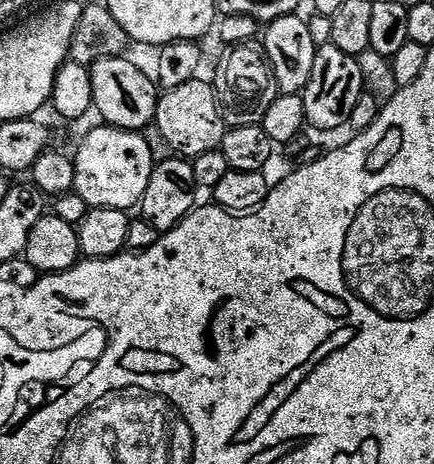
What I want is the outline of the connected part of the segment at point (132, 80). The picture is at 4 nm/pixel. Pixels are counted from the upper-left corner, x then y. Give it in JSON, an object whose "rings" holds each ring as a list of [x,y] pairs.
{"rings":[[[105,56],[103,58],[99,58],[92,64],[90,68],[91,73],[91,83],[92,83],[92,97],[93,97],[93,105],[94,110],[96,111],[96,114],[100,114],[102,119],[100,119],[102,122],[105,122],[110,127],[117,127],[121,128],[124,131],[140,131],[146,130],[146,126],[149,124],[149,126],[156,120],[157,115],[157,105],[158,101],[160,99],[159,94],[159,88],[156,84],[156,80],[149,74],[149,76],[137,65],[135,65],[131,60],[127,59],[126,56]]]}

